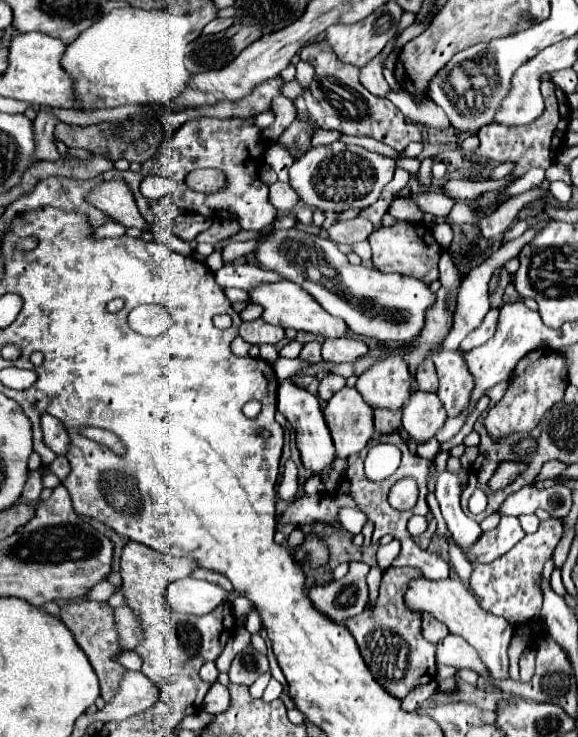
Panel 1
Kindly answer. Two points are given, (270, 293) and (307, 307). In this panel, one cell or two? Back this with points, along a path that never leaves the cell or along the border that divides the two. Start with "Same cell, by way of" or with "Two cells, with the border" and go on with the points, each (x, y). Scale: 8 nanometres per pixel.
Same cell, by way of (285, 304)

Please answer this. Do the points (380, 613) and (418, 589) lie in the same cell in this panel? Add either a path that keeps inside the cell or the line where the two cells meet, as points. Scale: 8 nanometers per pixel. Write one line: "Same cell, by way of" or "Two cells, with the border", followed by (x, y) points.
Two cells, with the border (422, 613), (415, 612), (407, 606), (407, 603), (405, 602), (405, 594), (406, 589), (408, 589), (411, 580), (423, 577)

